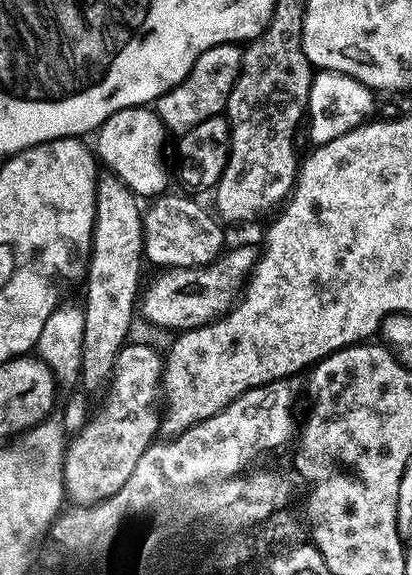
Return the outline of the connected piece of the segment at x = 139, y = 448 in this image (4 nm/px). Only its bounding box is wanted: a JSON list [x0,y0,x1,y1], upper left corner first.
[62,341,163,506]

